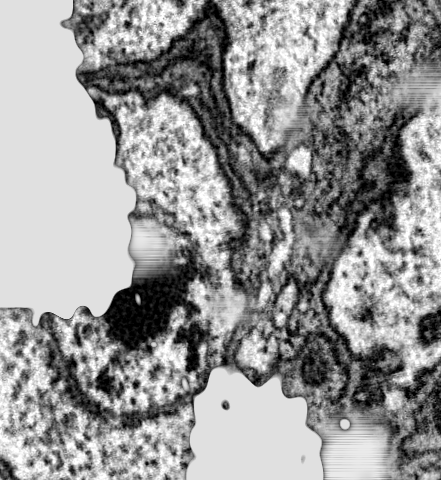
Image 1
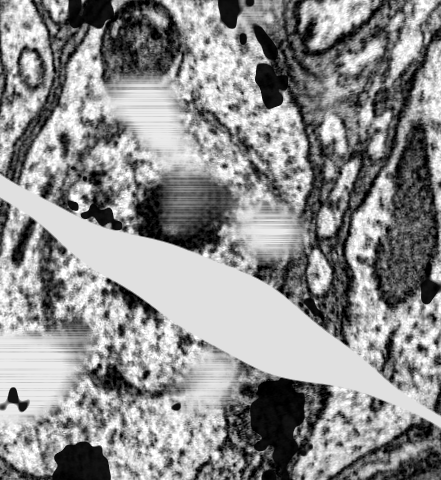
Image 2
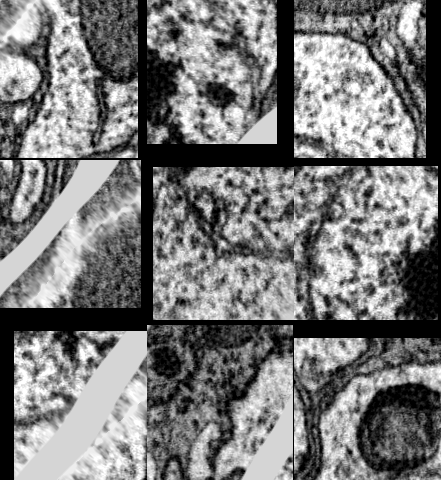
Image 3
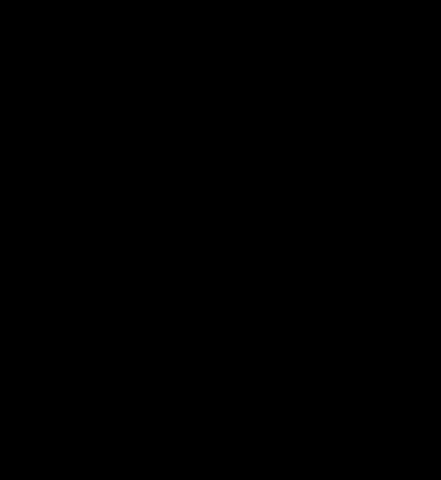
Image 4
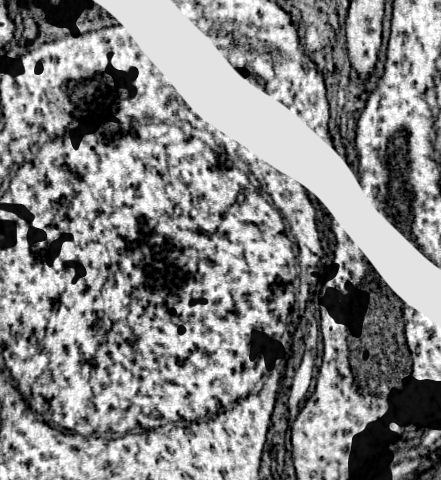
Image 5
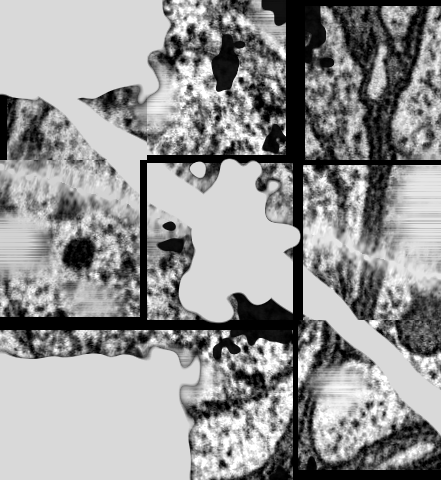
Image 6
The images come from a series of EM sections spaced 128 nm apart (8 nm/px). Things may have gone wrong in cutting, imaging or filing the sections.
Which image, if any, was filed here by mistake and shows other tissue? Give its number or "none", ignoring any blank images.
none

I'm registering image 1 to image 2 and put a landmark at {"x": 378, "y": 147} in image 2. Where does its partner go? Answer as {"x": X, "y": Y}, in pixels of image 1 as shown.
{"x": 329, "y": 215}

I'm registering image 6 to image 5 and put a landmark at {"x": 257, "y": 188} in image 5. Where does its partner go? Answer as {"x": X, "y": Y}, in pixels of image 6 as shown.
{"x": 310, "y": 152}

